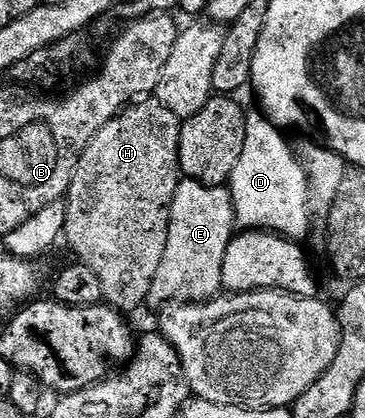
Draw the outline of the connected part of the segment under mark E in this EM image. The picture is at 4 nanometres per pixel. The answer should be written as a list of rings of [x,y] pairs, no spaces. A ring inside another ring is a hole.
[[[184,178],[173,197],[165,257],[161,257],[157,277],[149,285],[146,306],[163,309],[168,305],[205,303],[216,298],[223,291],[221,265],[225,265],[225,249],[229,249],[236,231],[230,190],[226,186],[210,187]]]

